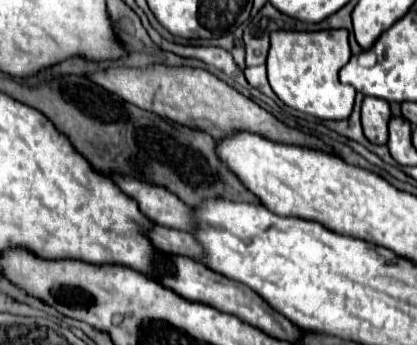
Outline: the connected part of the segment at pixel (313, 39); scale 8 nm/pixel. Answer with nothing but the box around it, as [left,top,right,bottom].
[267,30,355,120]

